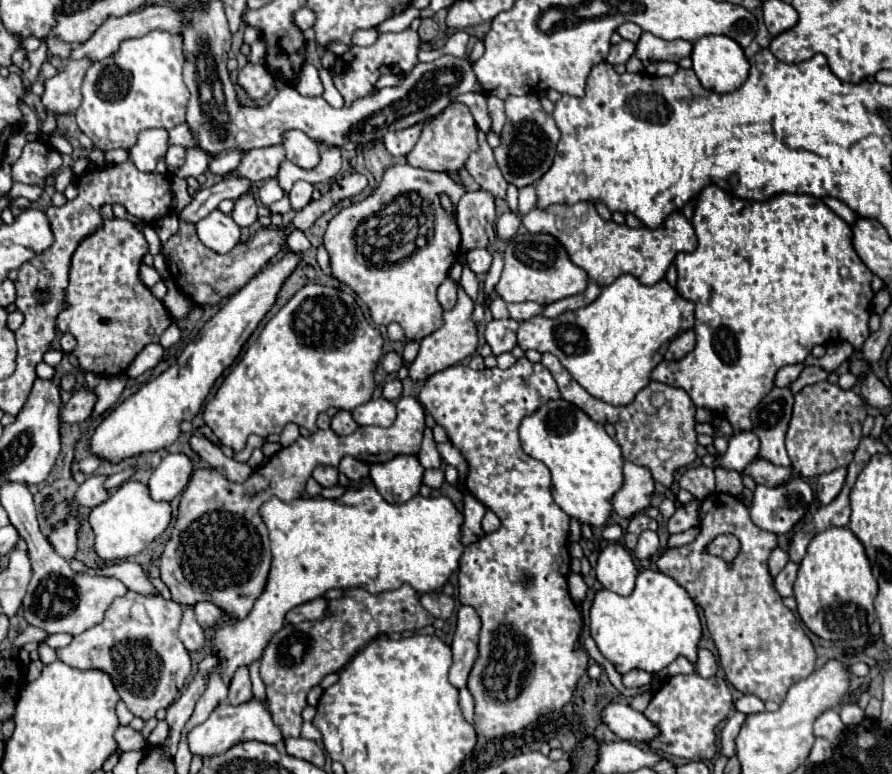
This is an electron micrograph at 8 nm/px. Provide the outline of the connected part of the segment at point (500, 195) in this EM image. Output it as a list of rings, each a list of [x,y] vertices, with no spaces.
[[[482,131],[478,133],[478,143],[480,143],[480,149],[468,157],[466,169],[484,191],[488,191],[496,199],[506,199],[508,183],[502,179],[502,173],[494,163],[492,147],[488,145],[486,135]]]

